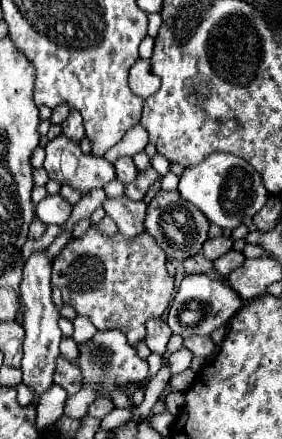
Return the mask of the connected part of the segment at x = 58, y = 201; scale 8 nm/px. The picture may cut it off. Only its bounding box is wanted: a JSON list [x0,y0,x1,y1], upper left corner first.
[35,195,71,225]

